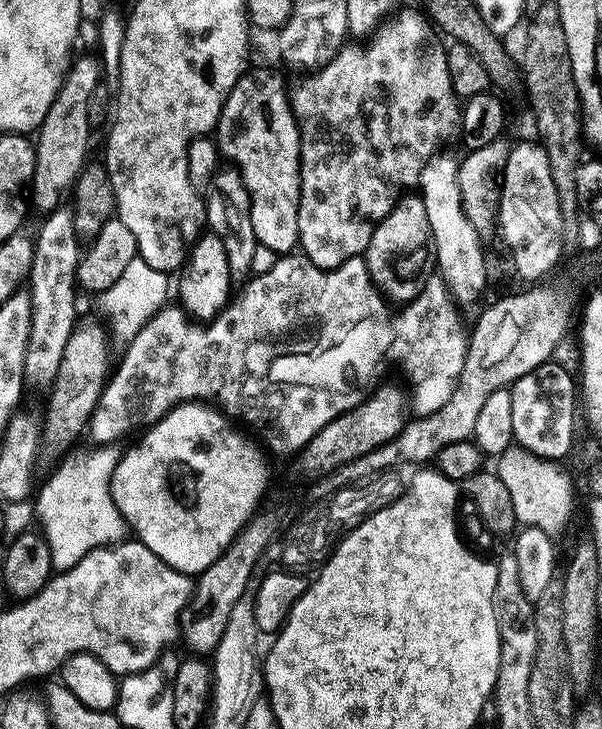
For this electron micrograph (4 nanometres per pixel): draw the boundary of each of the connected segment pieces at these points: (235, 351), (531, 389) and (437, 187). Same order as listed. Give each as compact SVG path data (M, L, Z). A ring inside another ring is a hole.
M284 254L277 259L274 266L270 266L270 270L266 270L266 274L261 276L253 275L244 287L246 287L244 296L238 300L233 299L215 320L205 323L203 326L189 319L183 308L179 306L165 306L160 309L158 315L142 328L133 340L127 341L126 348L128 348L128 353L125 354L124 361L120 364L120 369L117 372L115 369L114 375L105 383L104 393L100 396L100 402L96 405L96 411L92 413L90 436L92 432L93 438L96 439L93 441L100 444L116 442L112 440L126 435L131 430L132 423L135 420L140 430L144 430L158 423L177 404L207 401L209 399L207 397L208 368L236 368L236 373L229 378L228 384L224 384L220 388L221 405L219 404L219 407L225 416L235 418L237 421L245 420L250 427L257 428L261 436L259 436L259 439L263 441L266 448L266 443L268 443L269 449L267 448L267 451L269 453L272 451L277 452L280 456L290 455L289 457L291 457L293 454L299 453L300 449L305 448L310 442L310 438L314 438L314 434L318 434L318 430L322 430L322 426L326 426L330 422L334 422L334 418L354 410L361 402L367 400L372 395L374 389L381 383L382 378L380 378L380 375L383 374L384 367L388 364L388 355L391 354L392 347L395 344L400 344L400 368L404 371L404 376L408 379L409 386L412 387L412 396L410 392L411 411L413 408L413 413L416 416L429 416L434 414L434 410L442 410L442 406L446 406L446 402L450 402L450 394L454 394L456 383L460 381L460 375L464 369L464 355L468 352L468 339L465 333L460 333L459 314L461 315L461 313L458 311L458 305L452 299L443 280L439 278L429 279L419 295L400 310L400 316L391 316L388 313L387 306L389 307L389 305L386 303L385 297L380 295L376 285L372 283L368 267L364 265L363 259L360 258L348 260L337 268L326 269L314 266L314 262L310 262L308 257L303 254ZM143 360L148 360L148 368L146 365L140 364Z
M549 362L522 374L510 386L515 443L543 460L560 462L572 448L572 435L578 420L578 384L557 362Z
M437 154L428 161L420 175L418 194L426 206L426 218L430 218L431 251L438 270L482 270L486 263L482 237L470 226L470 218L462 210L462 194L458 186L457 157Z

